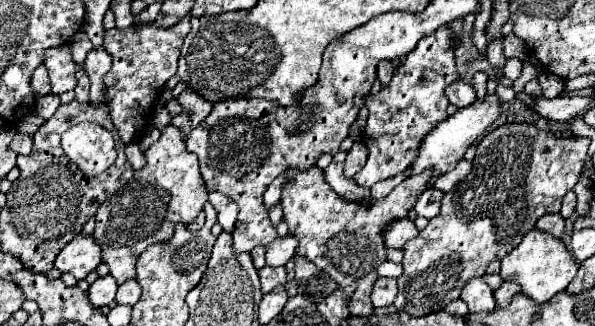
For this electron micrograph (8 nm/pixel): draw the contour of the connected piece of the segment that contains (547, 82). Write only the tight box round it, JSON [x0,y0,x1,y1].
[538,72,564,98]

